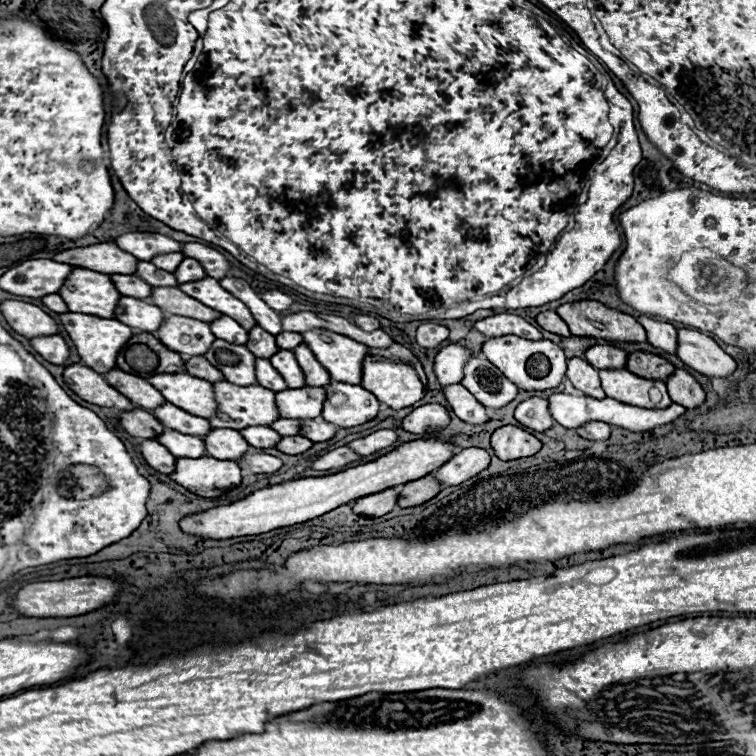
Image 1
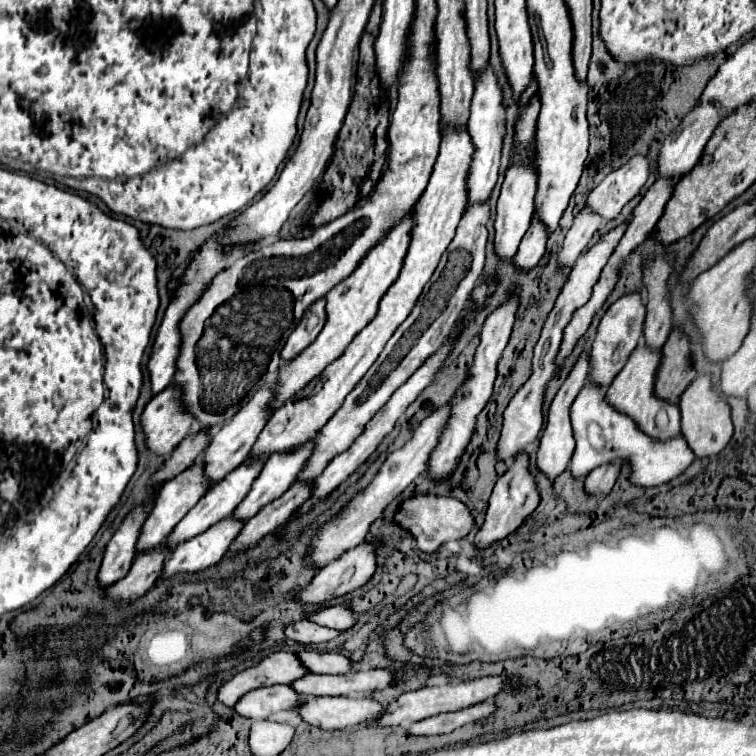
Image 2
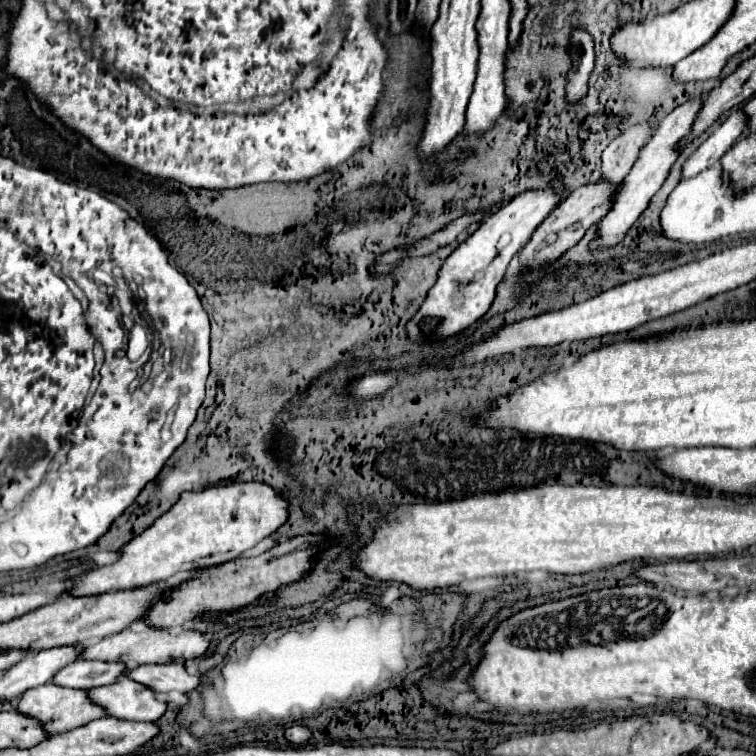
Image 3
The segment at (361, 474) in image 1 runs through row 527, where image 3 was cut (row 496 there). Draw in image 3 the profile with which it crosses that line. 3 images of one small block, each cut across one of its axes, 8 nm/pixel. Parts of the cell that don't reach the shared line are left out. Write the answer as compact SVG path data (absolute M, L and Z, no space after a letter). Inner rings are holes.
M236 482L230 486L206 488L202 492L184 492L166 514L122 548L120 562L88 570L74 582L72 594L92 596L110 590L150 586L180 572L236 560L242 552L248 552L284 526L288 516L290 502L266 482Z

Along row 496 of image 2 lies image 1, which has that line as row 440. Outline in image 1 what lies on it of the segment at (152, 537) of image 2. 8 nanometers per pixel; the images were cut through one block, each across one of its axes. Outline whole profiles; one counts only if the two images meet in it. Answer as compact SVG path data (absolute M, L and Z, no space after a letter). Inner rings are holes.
M164 430L156 440L170 450L172 456L199 458L206 454L204 442L200 436L190 436L190 434L180 434L176 430Z

